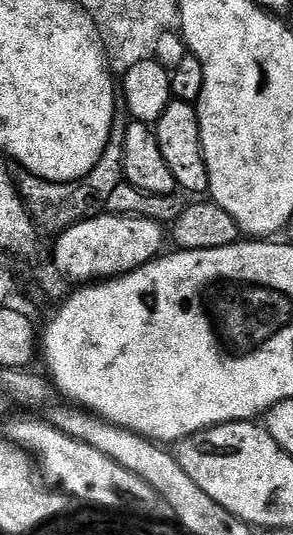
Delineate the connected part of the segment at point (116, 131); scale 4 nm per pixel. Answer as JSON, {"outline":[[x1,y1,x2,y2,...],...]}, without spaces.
{"outline":[[121,117,114,118,111,137,107,141,107,149,103,149,103,157,99,157,99,165,95,165,95,169,91,169,91,173,87,173,82,179,76,179,74,183,56,183,40,179,39,176,33,175,29,171,21,171,16,176,17,192,25,202,25,208,31,221,42,236,62,235,64,231,71,229,76,223,92,219,94,215,100,215,105,211,107,197,111,197,115,185,119,185,123,181,125,173,123,145,125,144,127,123,124,118,122,119]]}

